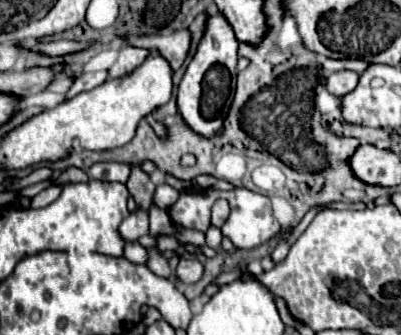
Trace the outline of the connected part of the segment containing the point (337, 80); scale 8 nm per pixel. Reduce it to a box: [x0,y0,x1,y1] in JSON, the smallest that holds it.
[325,69,359,96]

